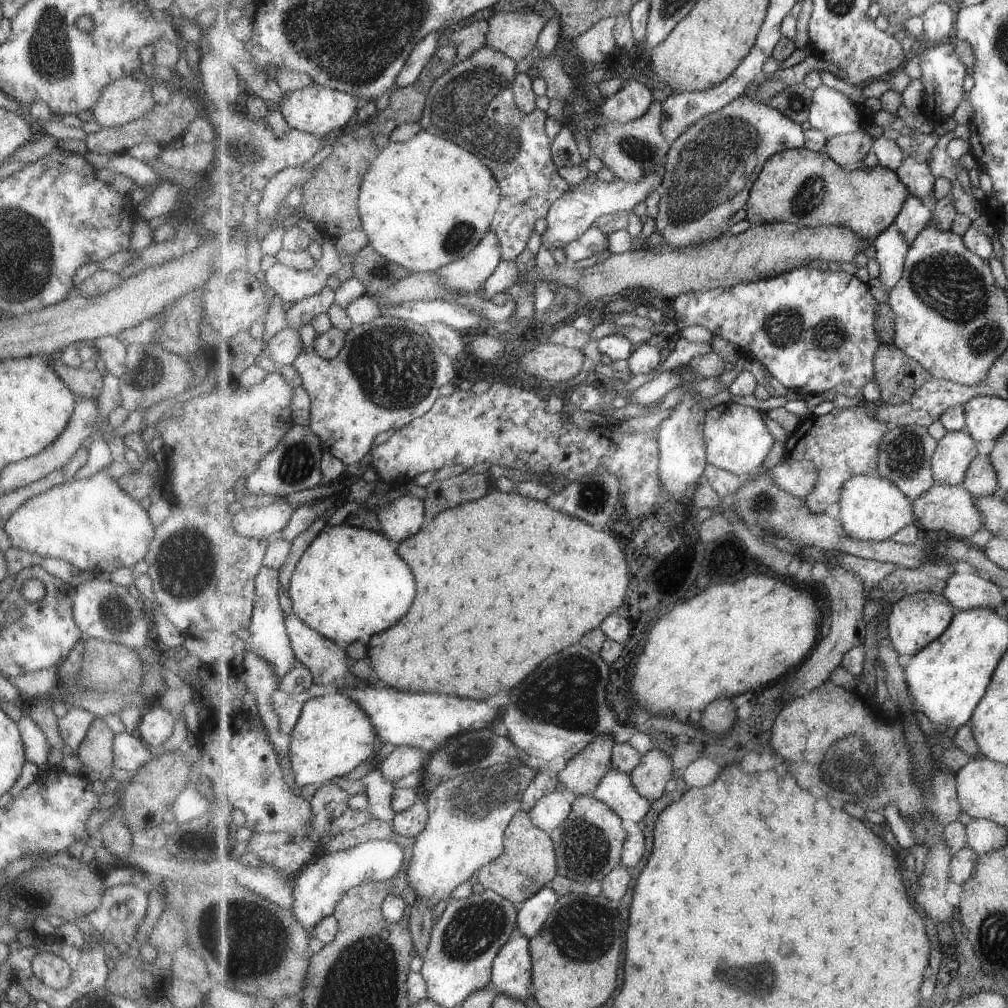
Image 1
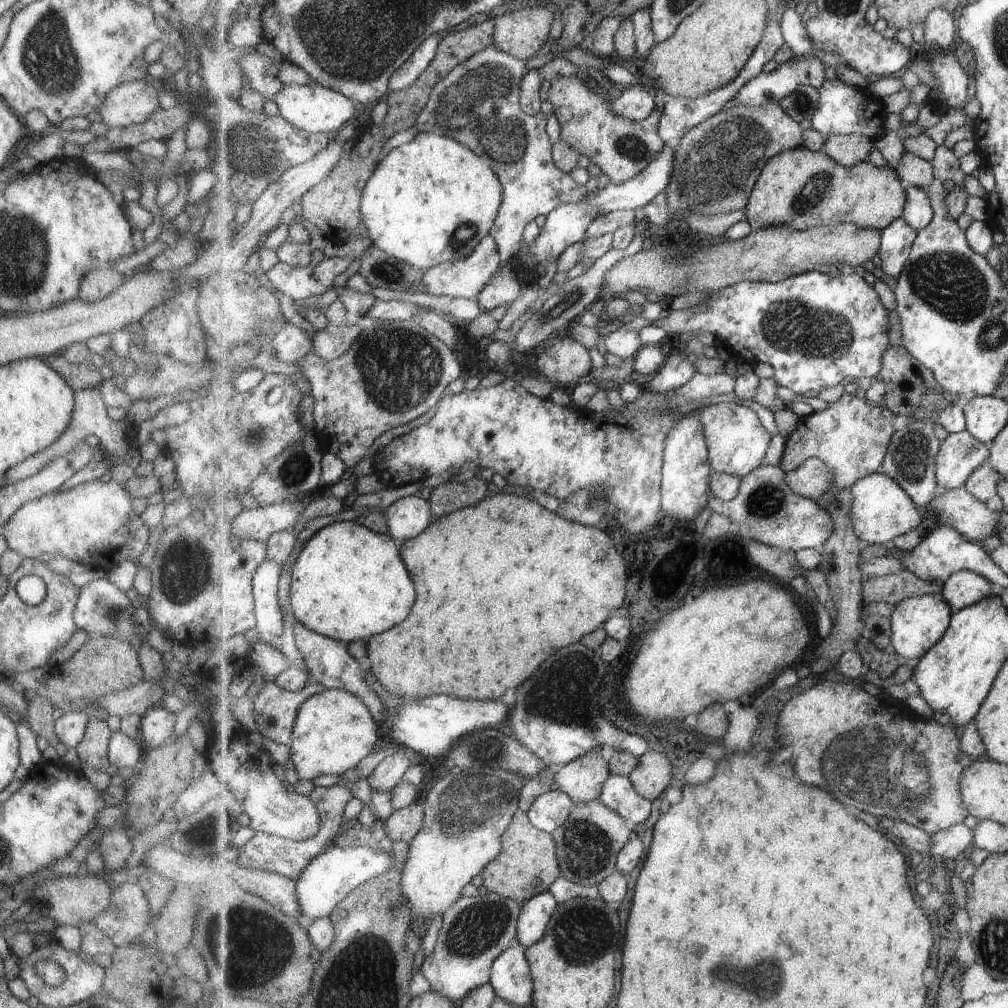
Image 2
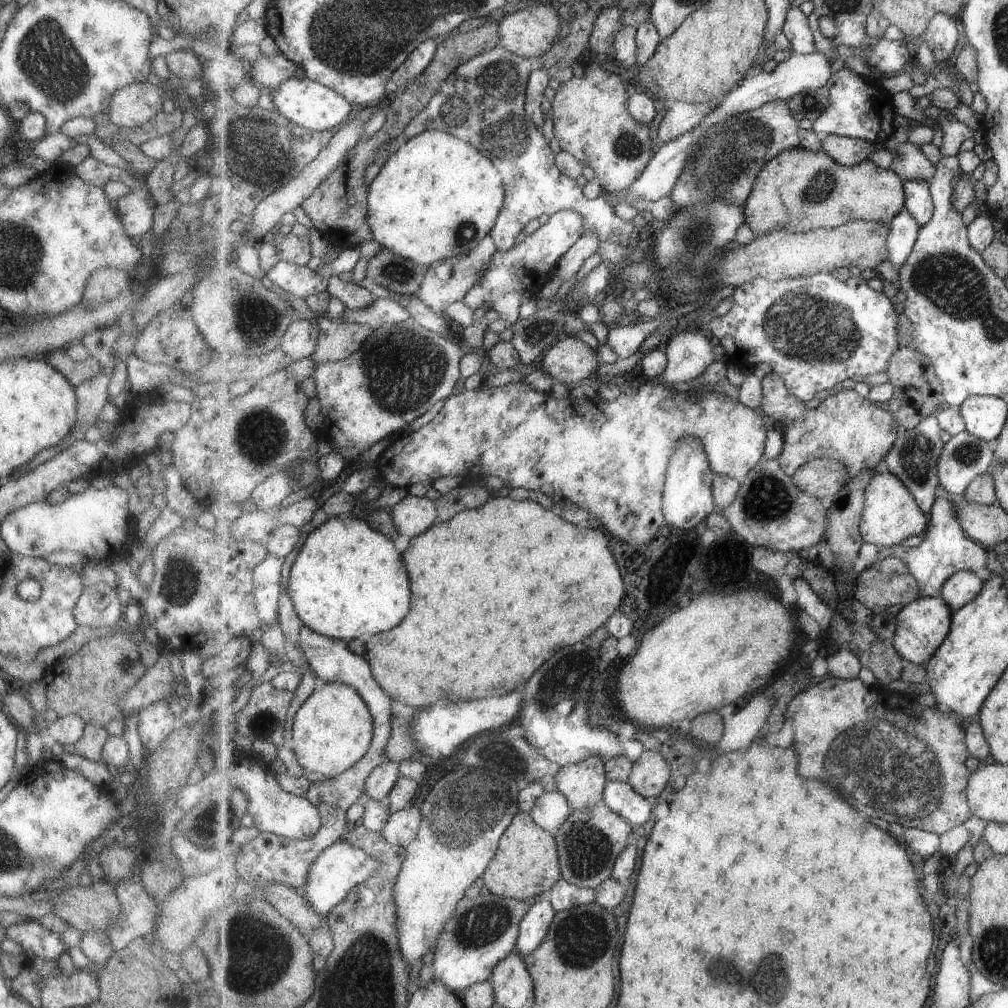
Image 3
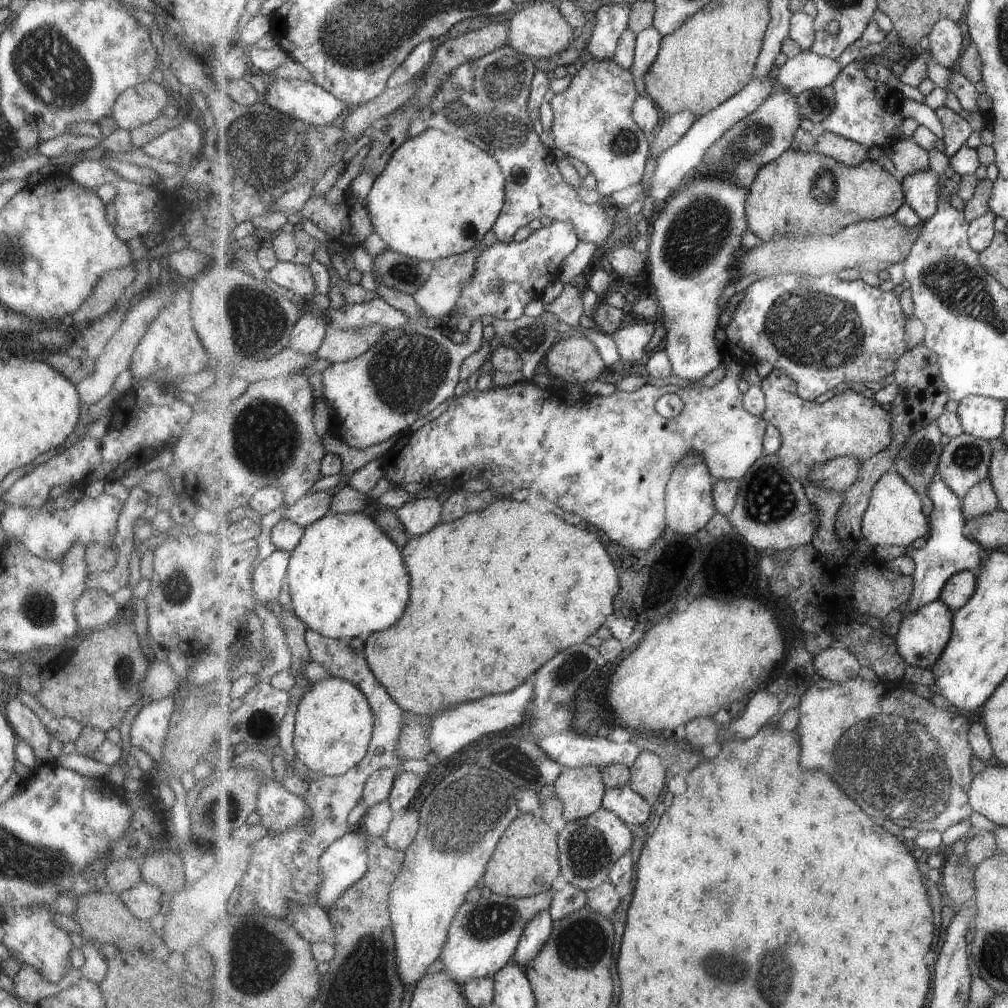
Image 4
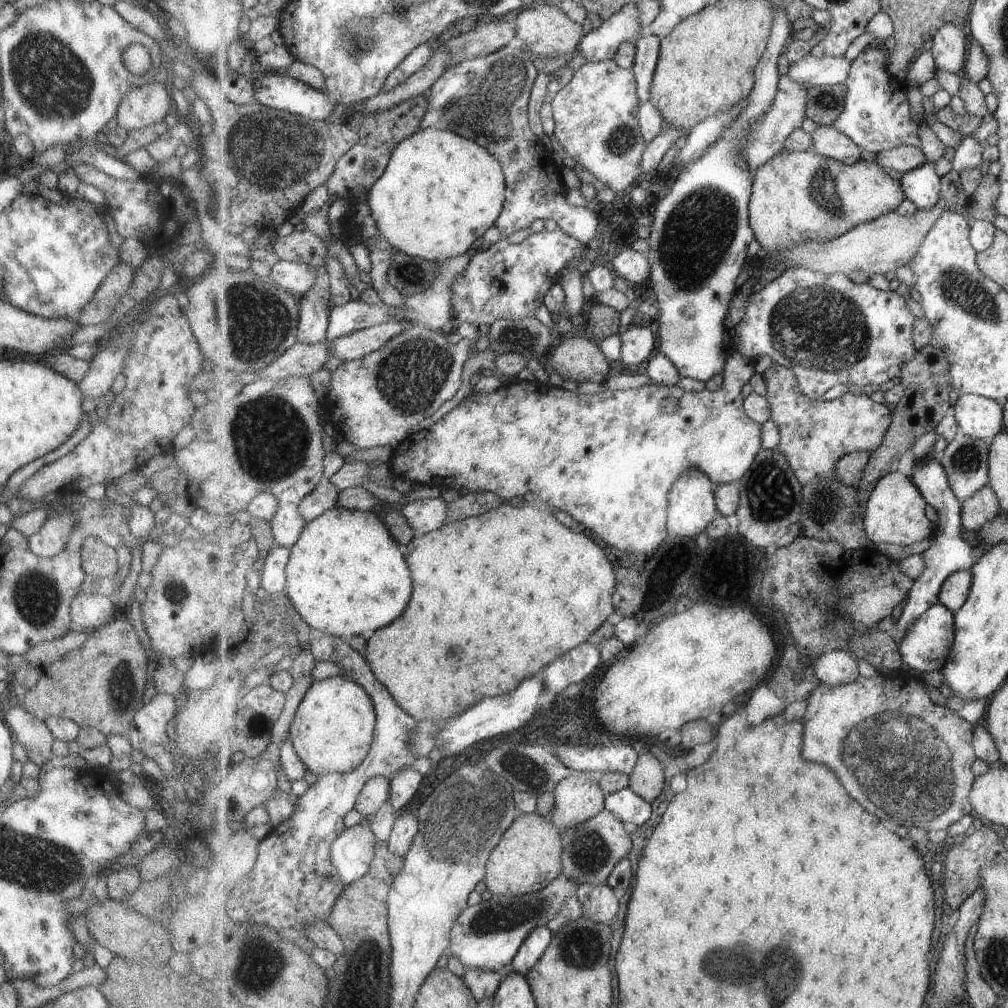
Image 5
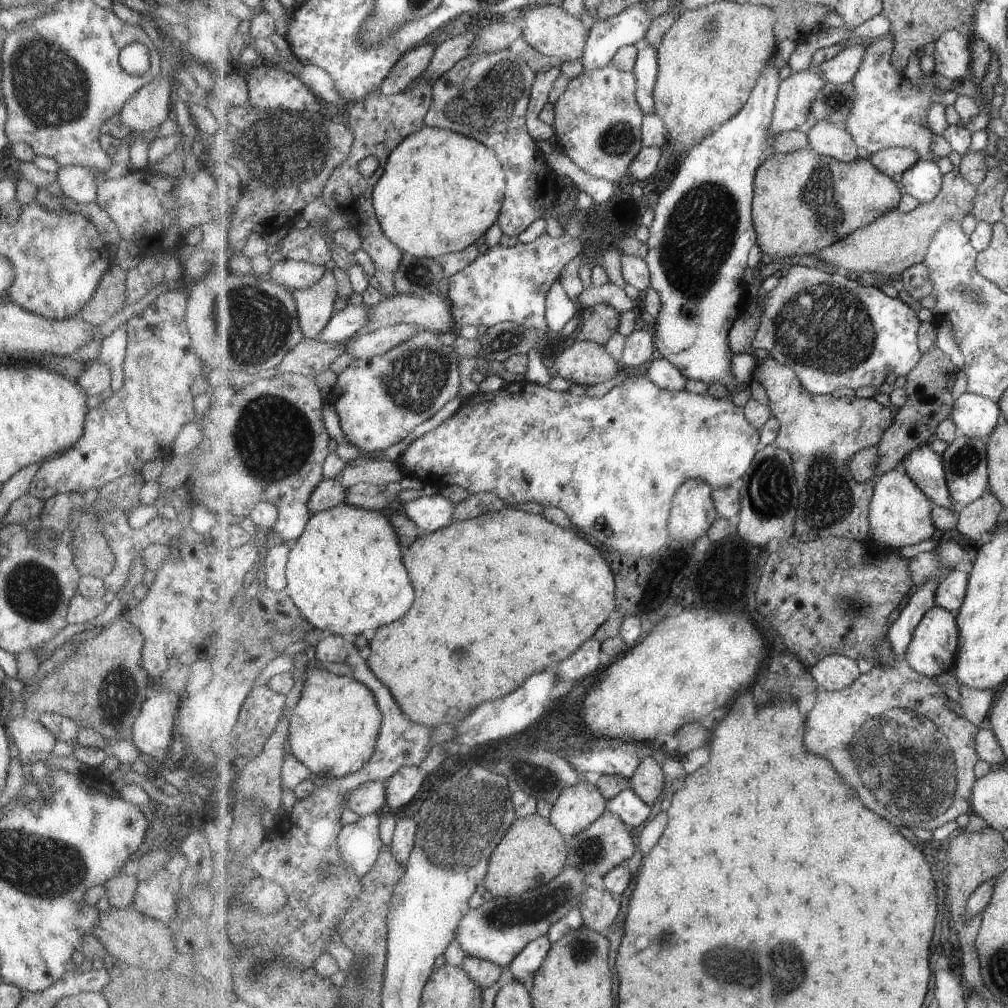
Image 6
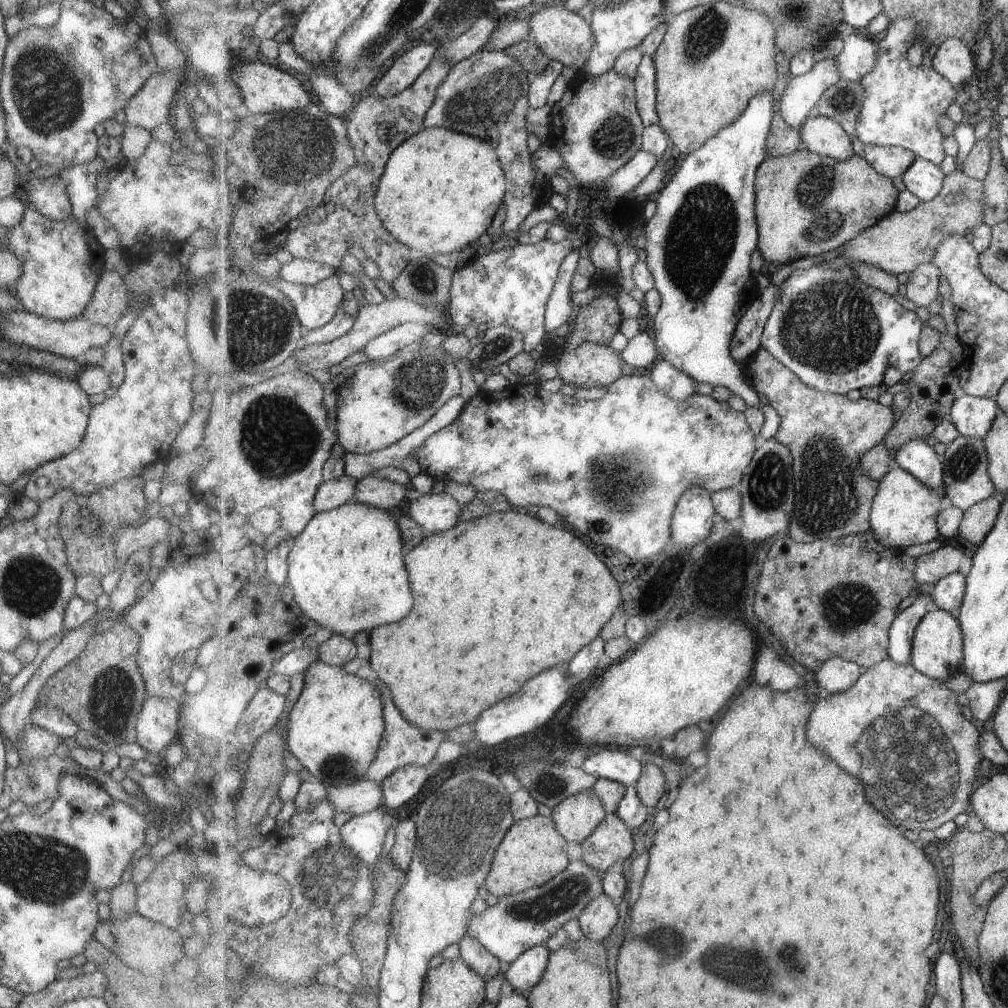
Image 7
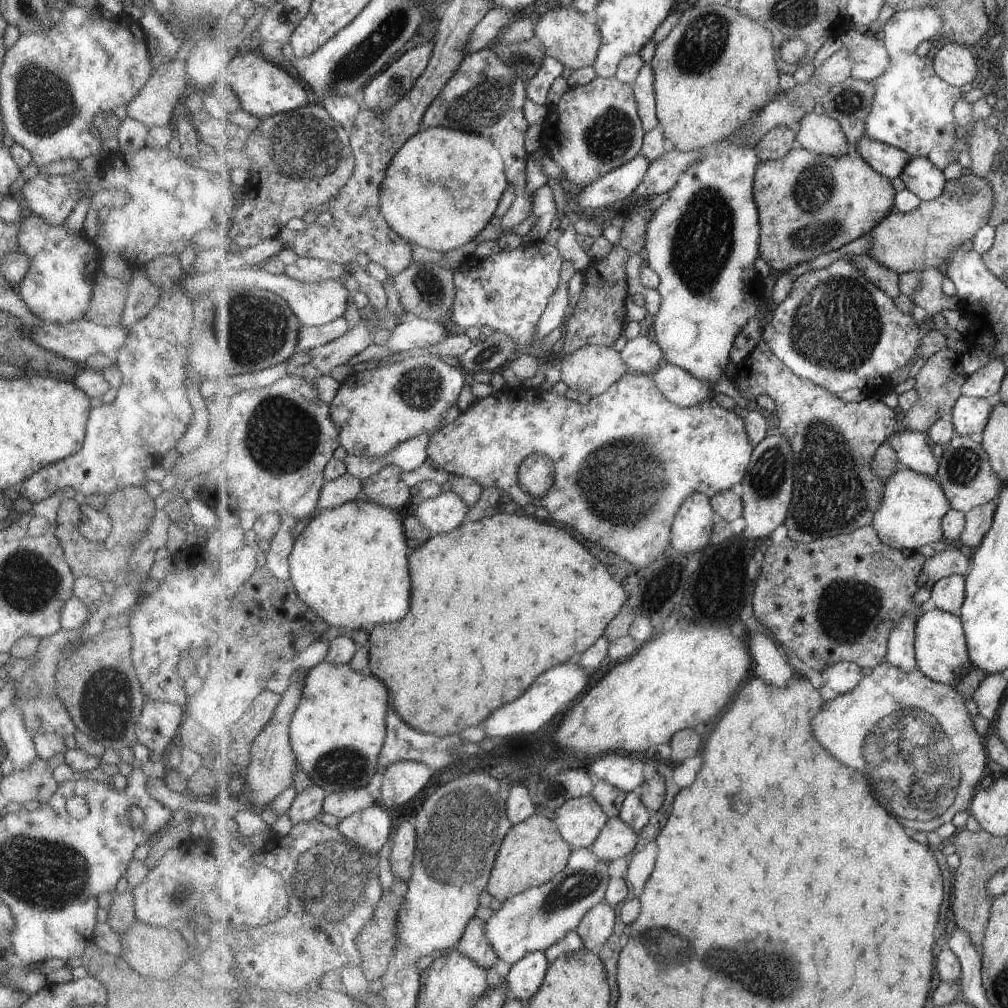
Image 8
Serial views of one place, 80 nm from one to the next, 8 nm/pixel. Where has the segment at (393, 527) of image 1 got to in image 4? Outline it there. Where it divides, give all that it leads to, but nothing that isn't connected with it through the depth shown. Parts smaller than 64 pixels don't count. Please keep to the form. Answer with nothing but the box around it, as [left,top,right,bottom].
[397,498,444,536]

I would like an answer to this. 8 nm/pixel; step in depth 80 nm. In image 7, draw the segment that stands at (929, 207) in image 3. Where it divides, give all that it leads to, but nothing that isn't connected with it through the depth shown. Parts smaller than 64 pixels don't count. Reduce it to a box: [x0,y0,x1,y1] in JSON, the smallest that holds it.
[902,156,946,201]

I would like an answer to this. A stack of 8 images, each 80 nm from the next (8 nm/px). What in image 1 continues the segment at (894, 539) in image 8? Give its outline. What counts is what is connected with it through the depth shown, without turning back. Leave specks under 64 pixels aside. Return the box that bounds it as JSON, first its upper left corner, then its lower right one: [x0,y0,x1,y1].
[837,474,917,541]

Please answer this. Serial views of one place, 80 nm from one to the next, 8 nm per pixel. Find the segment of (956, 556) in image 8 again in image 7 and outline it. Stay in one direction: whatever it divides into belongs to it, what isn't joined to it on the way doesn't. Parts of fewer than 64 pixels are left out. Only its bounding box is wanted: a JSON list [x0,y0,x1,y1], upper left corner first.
[915,547,965,585]

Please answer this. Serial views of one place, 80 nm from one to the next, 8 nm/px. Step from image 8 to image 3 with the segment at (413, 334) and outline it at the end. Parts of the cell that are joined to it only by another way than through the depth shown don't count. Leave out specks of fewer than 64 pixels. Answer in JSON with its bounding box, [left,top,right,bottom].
[313,316,374,362]

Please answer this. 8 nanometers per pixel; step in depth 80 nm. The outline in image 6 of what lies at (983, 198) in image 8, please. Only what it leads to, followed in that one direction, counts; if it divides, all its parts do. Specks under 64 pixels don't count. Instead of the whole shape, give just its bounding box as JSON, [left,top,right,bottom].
[815,169,978,277]

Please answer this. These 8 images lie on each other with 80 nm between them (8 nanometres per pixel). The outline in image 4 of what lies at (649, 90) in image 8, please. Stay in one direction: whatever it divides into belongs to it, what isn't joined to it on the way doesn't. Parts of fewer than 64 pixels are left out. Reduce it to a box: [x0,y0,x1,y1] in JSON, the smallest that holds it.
[630,26,662,97]

